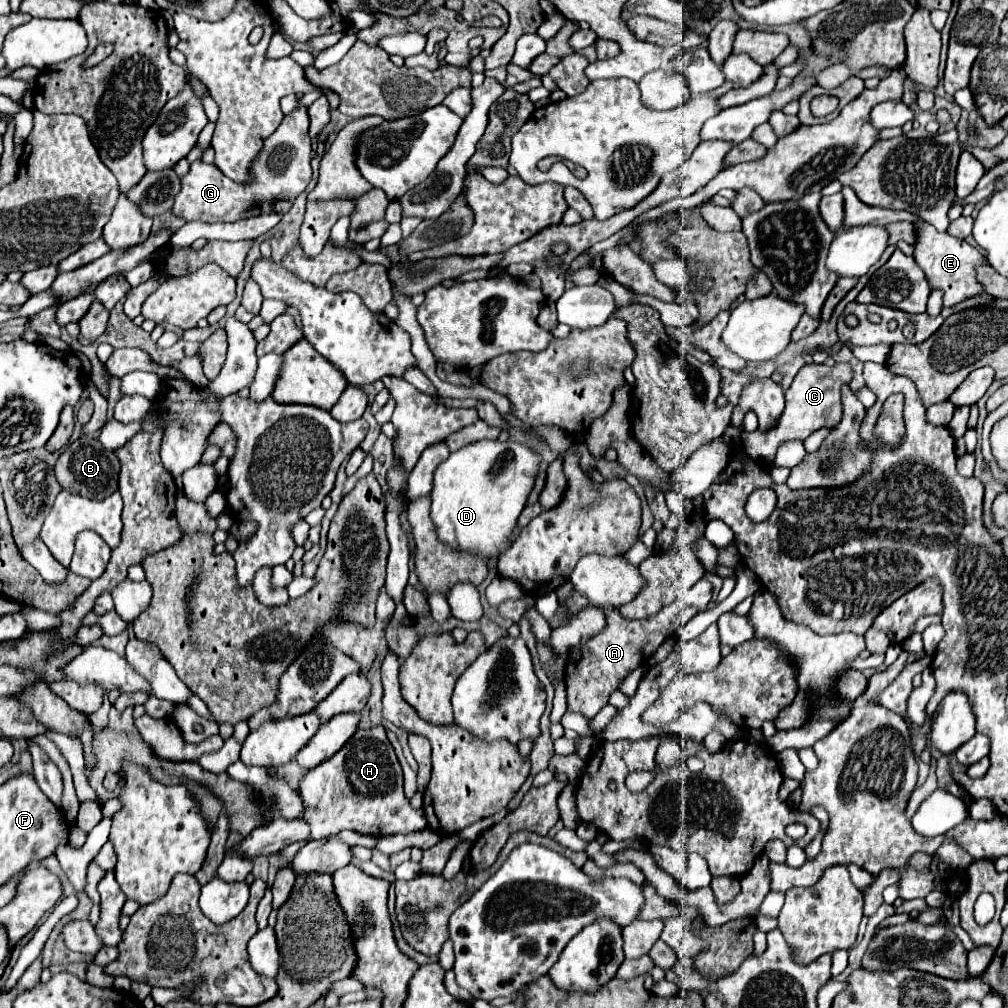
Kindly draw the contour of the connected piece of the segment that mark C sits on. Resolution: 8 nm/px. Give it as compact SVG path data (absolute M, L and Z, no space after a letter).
M834 364L834 366L804 366L792 386L786 390L786 408L778 420L778 424L768 432L742 432L742 442L752 456L752 460L762 464L772 464L776 450L782 442L788 440L806 440L814 430L828 426L834 428L842 418L842 406L840 406L840 386L844 382L850 382L852 368L848 364Z

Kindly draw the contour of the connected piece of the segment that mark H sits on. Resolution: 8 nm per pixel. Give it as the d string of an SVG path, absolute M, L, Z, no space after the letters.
M372 726L368 730L358 728L356 734L342 746L342 750L336 752L336 756L308 770L308 774L302 778L298 786L298 792L306 804L304 820L310 824L311 839L326 839L346 828L360 832L360 834L386 836L386 834L398 834L398 832L416 832L428 826L424 812L414 810L410 802L404 798L402 768L400 768L400 762L394 754L390 740L386 738L384 726Z

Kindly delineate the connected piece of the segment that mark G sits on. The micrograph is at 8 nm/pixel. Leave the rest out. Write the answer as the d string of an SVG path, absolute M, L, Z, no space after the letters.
M298 108L282 120L282 126L278 126L278 130L264 142L256 160L252 160L248 184L230 180L214 164L202 160L192 162L190 172L182 178L182 190L176 196L172 214L186 222L202 220L208 224L236 222L260 214L286 214L312 178L310 160L312 140L308 136L308 114L306 108Z

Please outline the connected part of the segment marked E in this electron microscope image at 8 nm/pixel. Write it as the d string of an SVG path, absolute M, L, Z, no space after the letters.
M916 220L916 242L914 242L914 260L924 270L928 284L932 290L944 292L944 308L952 308L968 298L974 298L984 292L984 286L980 286L976 278L976 268L980 264L988 264L984 254L968 244L966 240L954 238L948 232L938 232L932 224L924 220Z

